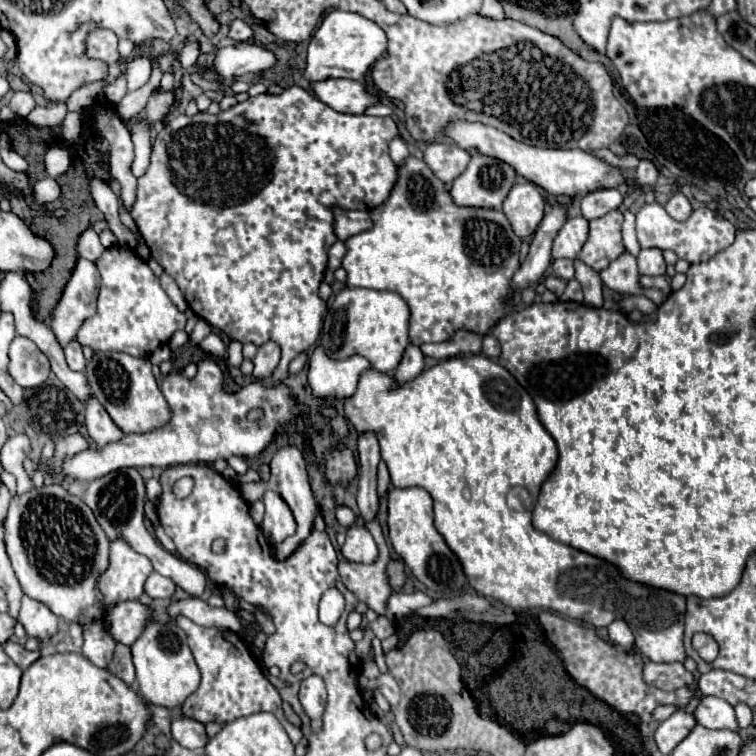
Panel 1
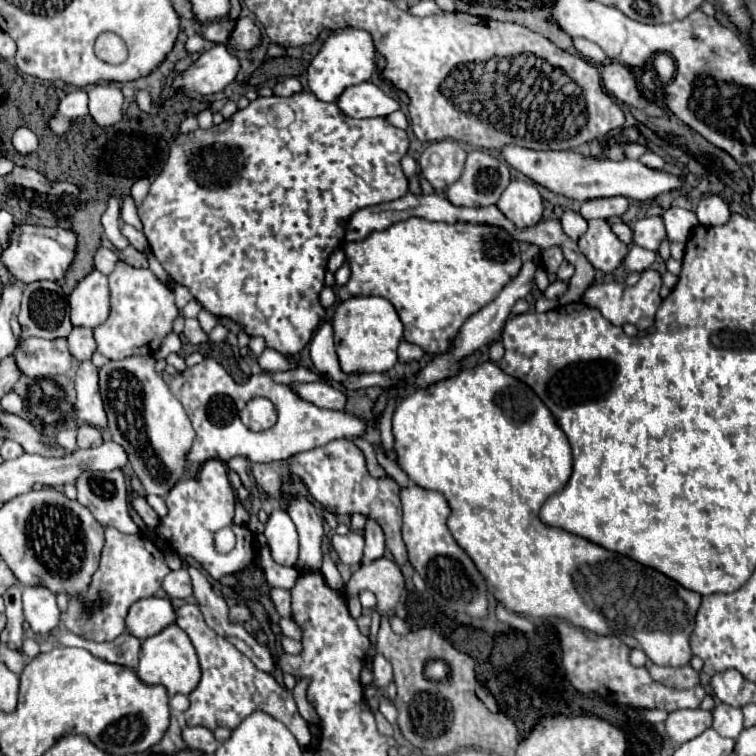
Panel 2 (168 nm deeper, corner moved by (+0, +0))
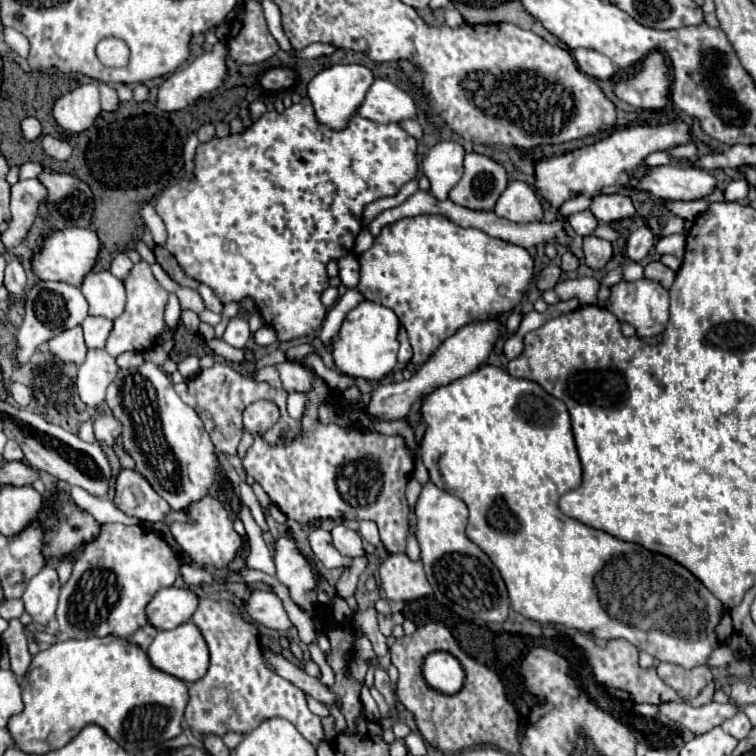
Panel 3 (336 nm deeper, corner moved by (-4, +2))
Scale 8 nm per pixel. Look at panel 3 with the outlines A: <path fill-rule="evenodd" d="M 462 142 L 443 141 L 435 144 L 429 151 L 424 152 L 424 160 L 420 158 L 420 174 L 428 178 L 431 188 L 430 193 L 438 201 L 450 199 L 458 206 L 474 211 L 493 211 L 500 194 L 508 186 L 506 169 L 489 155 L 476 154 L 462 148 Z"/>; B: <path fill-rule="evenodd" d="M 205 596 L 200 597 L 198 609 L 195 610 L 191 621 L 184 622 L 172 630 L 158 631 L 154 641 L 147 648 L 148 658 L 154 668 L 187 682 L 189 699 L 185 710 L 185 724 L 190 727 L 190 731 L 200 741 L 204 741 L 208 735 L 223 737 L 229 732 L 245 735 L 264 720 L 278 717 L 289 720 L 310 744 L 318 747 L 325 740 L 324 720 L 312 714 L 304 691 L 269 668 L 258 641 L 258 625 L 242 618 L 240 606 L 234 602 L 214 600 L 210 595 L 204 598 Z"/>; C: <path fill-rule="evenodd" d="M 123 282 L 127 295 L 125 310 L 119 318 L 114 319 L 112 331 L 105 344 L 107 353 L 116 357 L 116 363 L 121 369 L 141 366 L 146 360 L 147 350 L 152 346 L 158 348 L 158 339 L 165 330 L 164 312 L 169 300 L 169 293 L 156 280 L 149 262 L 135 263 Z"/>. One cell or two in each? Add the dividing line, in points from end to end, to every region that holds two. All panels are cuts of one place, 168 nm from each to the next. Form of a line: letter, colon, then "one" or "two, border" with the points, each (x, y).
A: two, border (466, 150), (462, 161), (461, 176), (447, 193), (448, 198)
B: two, border (190, 621), (198, 628), (205, 640), (209, 662), (203, 676), (188, 685)
C: two, border (144, 354), (141, 351), (131, 349), (123, 351), (116, 357)

